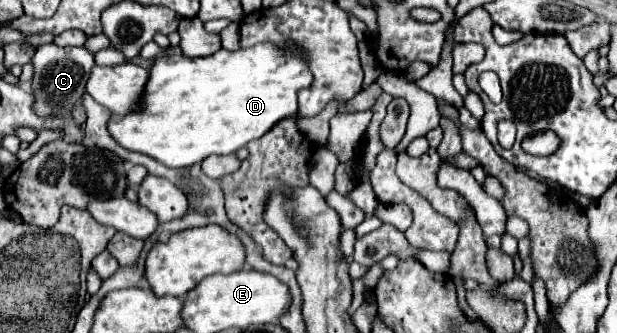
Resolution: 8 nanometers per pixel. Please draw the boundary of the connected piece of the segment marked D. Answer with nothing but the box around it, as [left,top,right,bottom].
[108,44,312,168]

